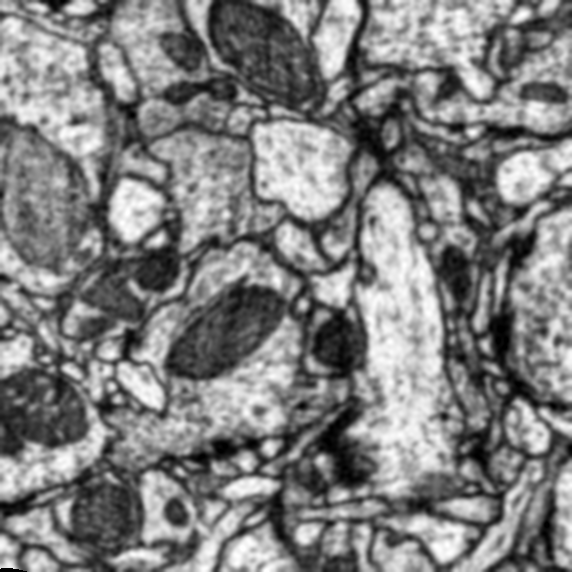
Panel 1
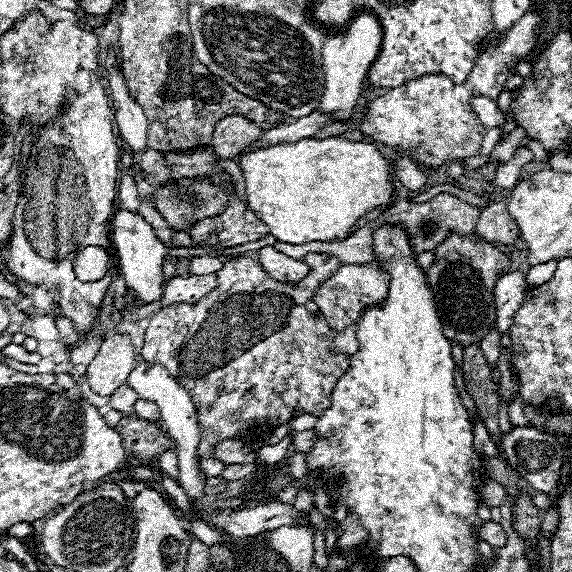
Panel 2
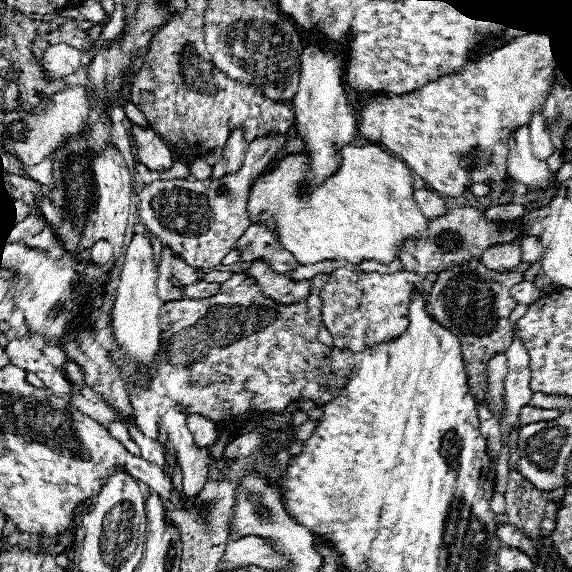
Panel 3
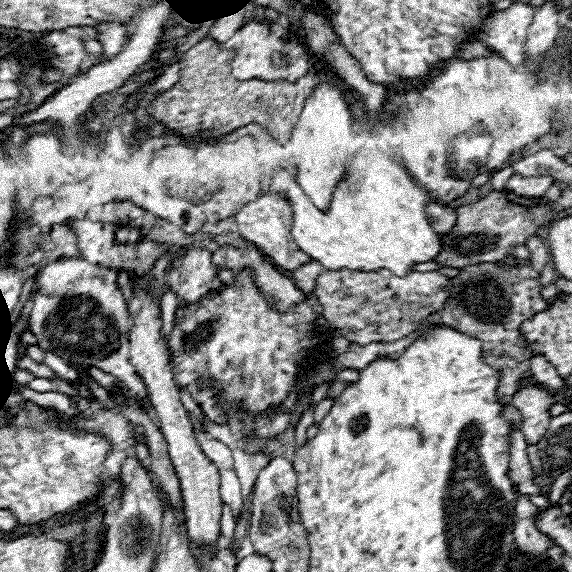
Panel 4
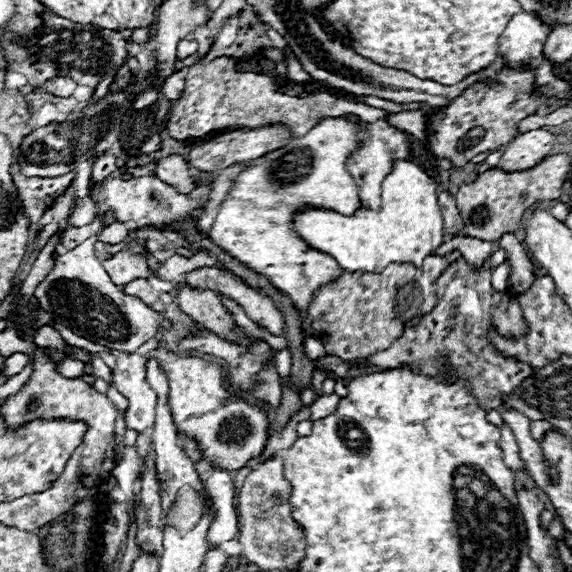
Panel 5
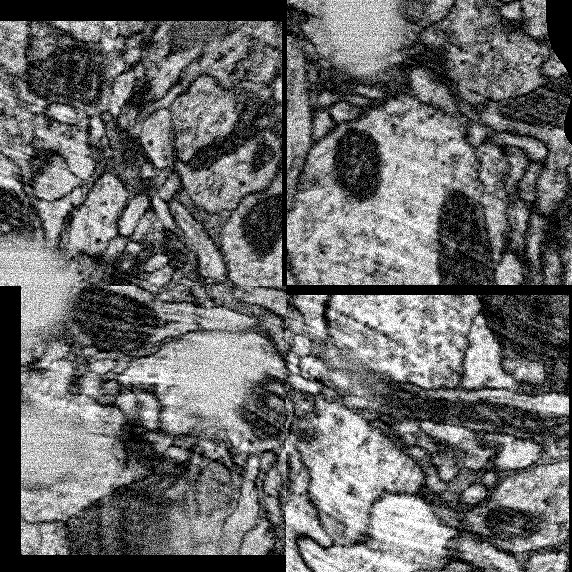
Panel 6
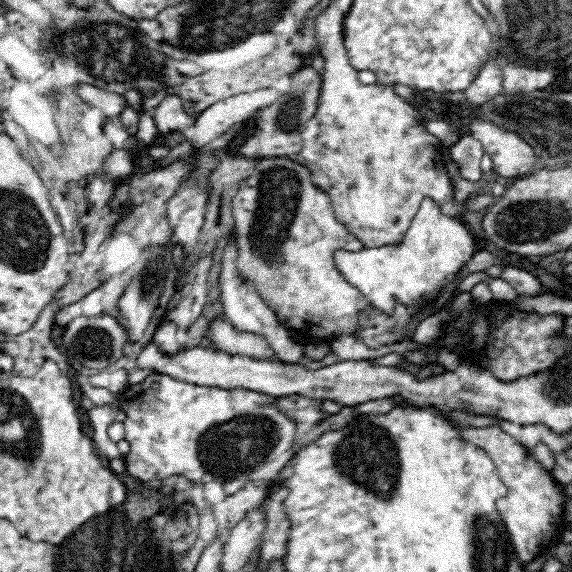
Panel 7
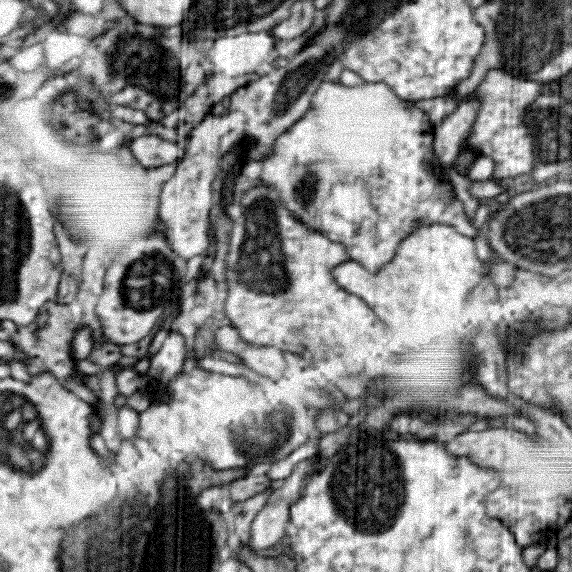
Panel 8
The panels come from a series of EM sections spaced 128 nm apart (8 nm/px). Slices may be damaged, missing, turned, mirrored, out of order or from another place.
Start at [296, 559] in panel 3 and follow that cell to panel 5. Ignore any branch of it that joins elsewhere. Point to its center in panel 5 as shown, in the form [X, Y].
[274, 540]

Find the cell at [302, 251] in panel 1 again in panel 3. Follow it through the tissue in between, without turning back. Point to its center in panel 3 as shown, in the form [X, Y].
[277, 286]

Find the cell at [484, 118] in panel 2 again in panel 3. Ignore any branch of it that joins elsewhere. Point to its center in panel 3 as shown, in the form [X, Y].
[521, 166]

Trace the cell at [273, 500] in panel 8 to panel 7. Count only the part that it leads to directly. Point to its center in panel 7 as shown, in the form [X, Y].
[245, 538]

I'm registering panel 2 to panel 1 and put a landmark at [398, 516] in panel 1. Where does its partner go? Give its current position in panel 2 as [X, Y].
[401, 518]

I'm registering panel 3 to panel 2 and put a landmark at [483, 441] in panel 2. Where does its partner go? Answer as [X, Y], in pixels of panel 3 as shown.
[485, 434]

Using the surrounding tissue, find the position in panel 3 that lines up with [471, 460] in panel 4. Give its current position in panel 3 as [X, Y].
[460, 476]

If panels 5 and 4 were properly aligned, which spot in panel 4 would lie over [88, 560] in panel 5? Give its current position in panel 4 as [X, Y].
[116, 566]

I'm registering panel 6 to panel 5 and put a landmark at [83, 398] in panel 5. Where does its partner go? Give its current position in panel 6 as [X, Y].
[90, 401]

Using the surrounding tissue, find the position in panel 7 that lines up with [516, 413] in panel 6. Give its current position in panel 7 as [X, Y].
[524, 109]

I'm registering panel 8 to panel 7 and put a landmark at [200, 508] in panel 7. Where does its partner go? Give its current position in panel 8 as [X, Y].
[222, 498]

